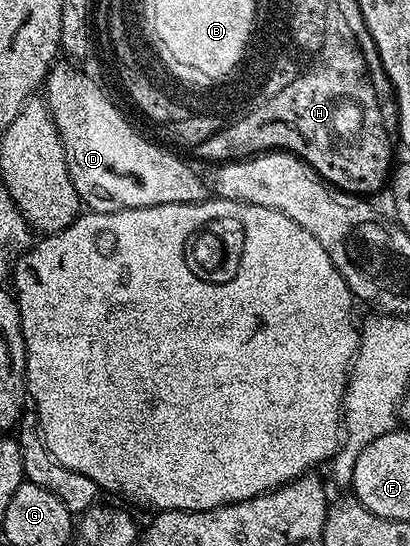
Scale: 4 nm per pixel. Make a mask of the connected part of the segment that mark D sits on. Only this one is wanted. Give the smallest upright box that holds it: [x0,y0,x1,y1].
[43,63,207,213]

